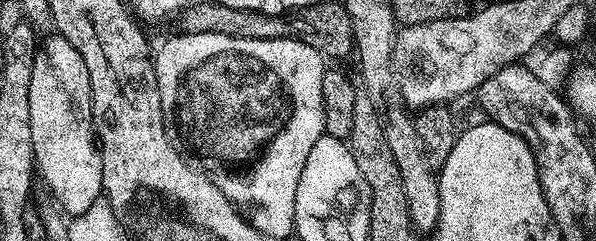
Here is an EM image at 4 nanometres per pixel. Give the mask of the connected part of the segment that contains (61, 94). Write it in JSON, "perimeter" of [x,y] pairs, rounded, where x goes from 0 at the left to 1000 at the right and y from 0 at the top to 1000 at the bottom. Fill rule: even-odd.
{"perimeter":[[[112,149],[72,158],[60,257],[50,311],[50,577],[57,593],[57,643],[65,730],[81,763],[81,788],[109,888],[143,884],[154,846],[169,830],[171,660],[164,556],[154,481],[154,349],[144,295],[144,261]]]}

